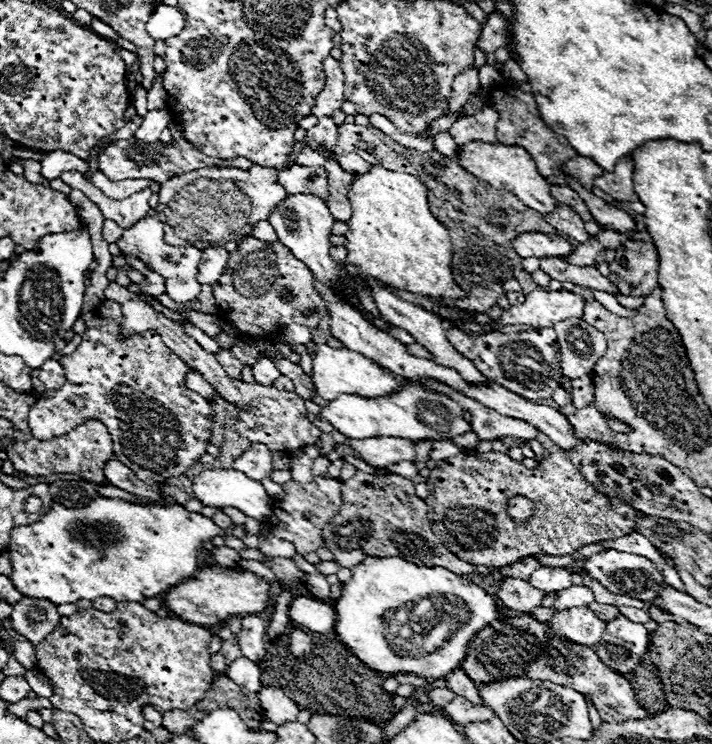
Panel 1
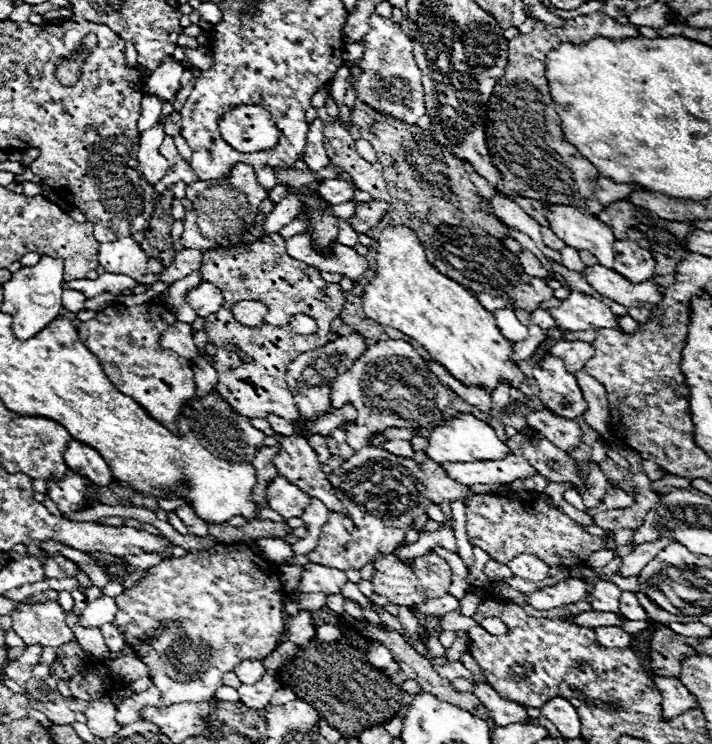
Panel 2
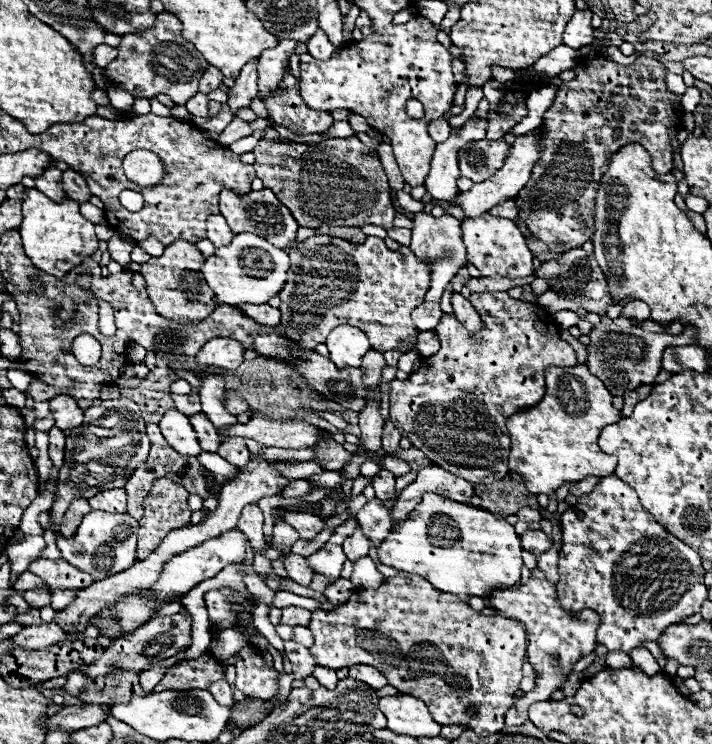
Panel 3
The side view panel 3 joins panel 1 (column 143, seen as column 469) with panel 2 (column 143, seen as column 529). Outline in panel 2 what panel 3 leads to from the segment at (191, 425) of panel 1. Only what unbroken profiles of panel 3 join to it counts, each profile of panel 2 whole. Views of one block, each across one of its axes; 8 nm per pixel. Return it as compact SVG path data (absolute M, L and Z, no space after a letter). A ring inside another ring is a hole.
M116 302L100 310L94 320L78 326L80 340L102 362L100 366L104 368L108 380L112 380L112 384L116 384L116 388L126 396L140 400L140 404L148 408L148 414L154 420L160 420L160 424L168 424L168 428L176 428L184 404L196 396L190 360L160 346L162 332L176 320L174 312L156 302L140 306Z

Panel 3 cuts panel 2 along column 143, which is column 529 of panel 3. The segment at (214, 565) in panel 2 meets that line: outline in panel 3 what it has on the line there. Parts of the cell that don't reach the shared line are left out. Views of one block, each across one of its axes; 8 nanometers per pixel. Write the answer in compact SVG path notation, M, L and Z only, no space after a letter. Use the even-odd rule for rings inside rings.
M538 568L532 570L530 580L524 586L504 588L504 592L492 592L488 604L506 618L520 620L528 634L528 662L538 672L536 688L532 692L522 694L506 714L506 726L522 726L528 720L530 706L536 702L550 700L552 692L556 692L572 672L572 664L594 652L600 616L592 610L578 614L564 612L558 604L554 584L550 584Z

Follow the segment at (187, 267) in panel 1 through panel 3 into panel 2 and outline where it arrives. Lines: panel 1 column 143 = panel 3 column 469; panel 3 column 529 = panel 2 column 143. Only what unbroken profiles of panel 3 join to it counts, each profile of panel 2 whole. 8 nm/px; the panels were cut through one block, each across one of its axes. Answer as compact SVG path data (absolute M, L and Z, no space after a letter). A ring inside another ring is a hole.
M124 236L114 242L102 242L98 248L98 262L106 272L140 278L146 274L160 274L164 270L158 258L150 258L134 236Z

